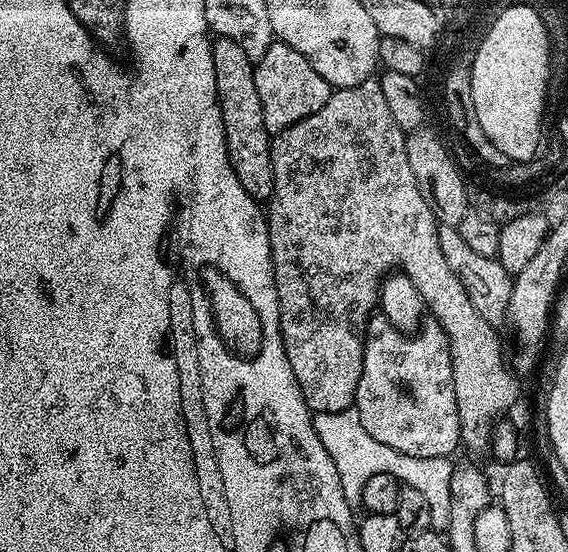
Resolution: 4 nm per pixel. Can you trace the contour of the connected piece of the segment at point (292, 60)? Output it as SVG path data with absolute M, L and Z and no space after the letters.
M271 40L268 51L255 64L256 95L264 115L266 130L271 135L287 129L300 119L308 119L308 115L316 115L324 103L328 103L332 87L320 75L316 75L316 67L300 55L300 51L292 51L284 42Z

